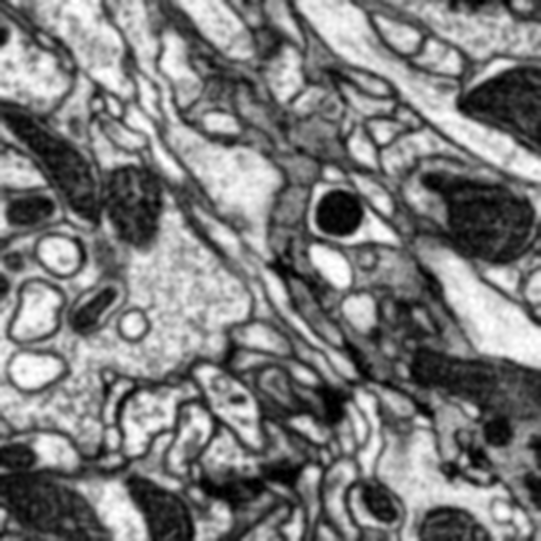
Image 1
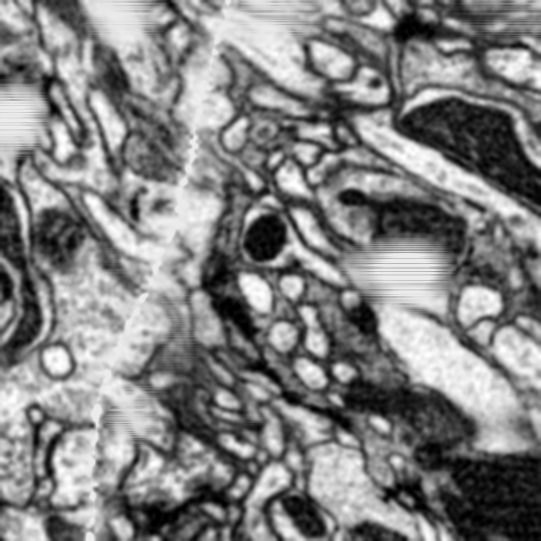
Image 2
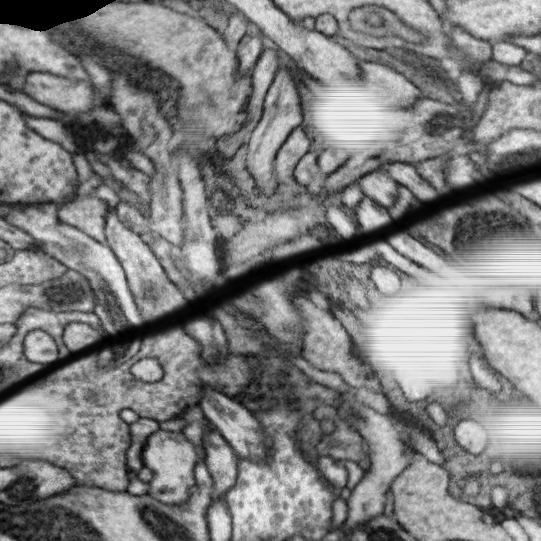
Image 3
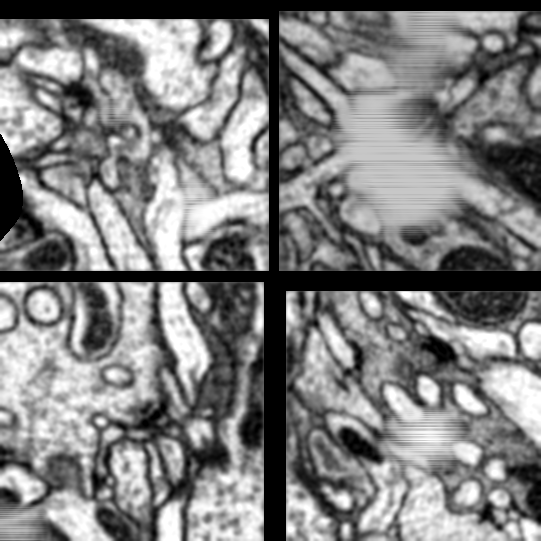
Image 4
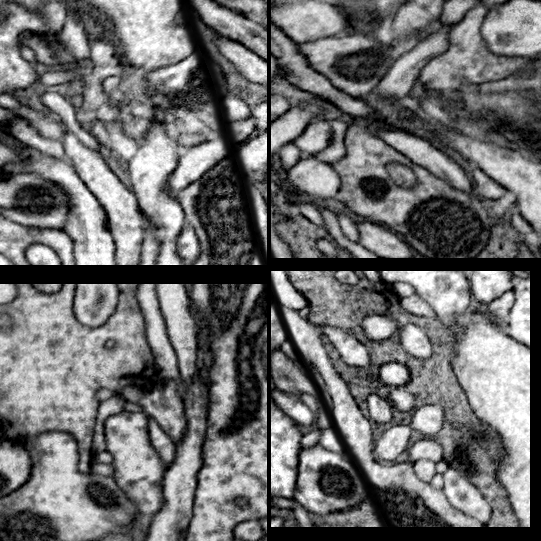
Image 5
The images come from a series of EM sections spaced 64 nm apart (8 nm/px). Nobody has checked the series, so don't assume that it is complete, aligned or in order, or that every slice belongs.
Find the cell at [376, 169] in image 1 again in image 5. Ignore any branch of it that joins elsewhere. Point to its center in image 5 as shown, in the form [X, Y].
[310, 177]

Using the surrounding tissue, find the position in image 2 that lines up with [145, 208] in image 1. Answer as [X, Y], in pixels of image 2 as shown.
[72, 246]

